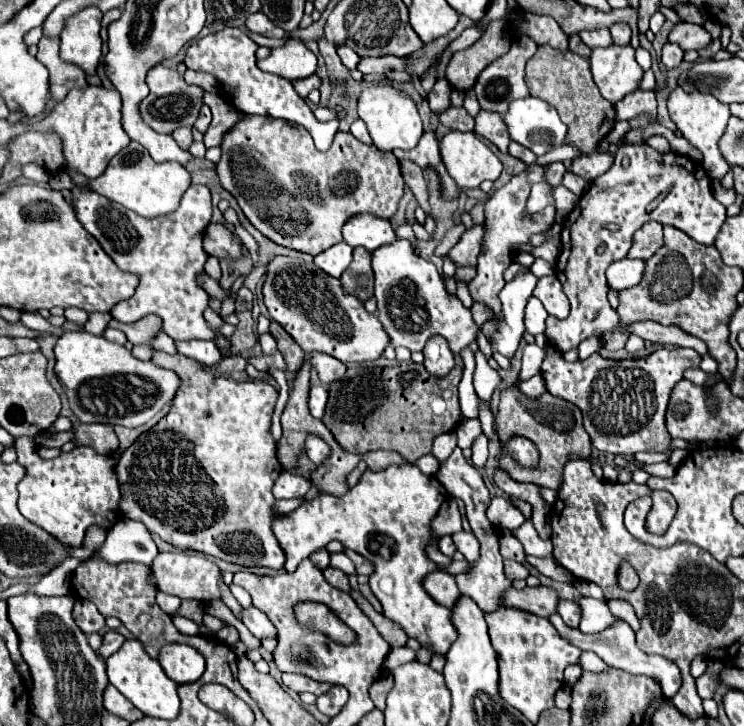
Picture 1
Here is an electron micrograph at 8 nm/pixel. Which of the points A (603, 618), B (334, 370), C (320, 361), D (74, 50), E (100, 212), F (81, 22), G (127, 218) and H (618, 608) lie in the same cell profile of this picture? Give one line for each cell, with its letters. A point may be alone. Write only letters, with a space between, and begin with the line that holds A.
A
B C
D F
E G
H

